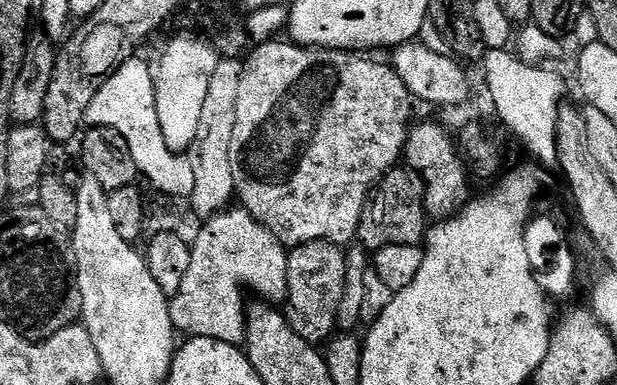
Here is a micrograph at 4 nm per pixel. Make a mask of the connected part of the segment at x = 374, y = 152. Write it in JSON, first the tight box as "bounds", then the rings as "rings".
{"bounds":[230,40,413,248],"rings":[[[271,40],[255,47],[243,63],[238,84],[238,120],[234,124],[234,141],[230,144],[230,169],[234,171],[234,188],[239,205],[254,216],[285,247],[295,248],[307,242],[334,242],[348,244],[360,233],[360,217],[377,182],[401,161],[408,132],[413,125],[412,94],[387,61],[375,62],[375,57],[347,50],[321,50],[311,46],[298,46],[291,40]]]}

